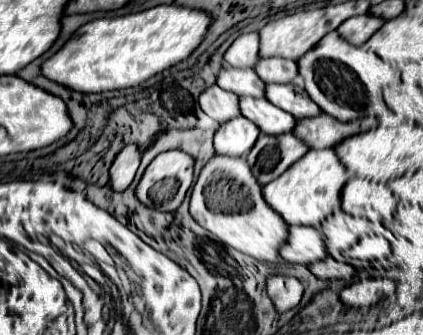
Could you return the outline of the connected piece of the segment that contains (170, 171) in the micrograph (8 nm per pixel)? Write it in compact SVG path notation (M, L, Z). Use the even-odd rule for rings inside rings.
M168 150L168 152L158 154L150 162L150 166L146 168L146 172L144 172L144 176L142 176L142 180L140 180L138 188L136 188L136 196L146 206L156 206L162 212L174 212L182 204L182 200L184 200L188 188L192 186L192 182L194 182L194 158L190 154L186 154L186 152L182 152L182 150ZM170 176L180 180L180 190L178 190L178 194L170 202L156 204L148 196L148 190L158 180L170 178Z

